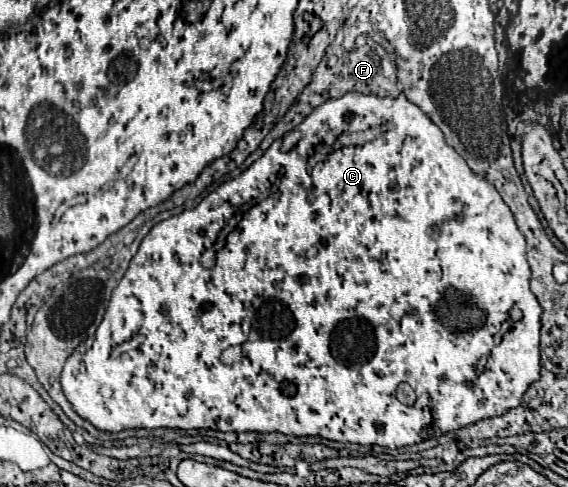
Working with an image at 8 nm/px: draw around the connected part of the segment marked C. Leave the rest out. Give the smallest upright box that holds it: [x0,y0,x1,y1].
[62,93,542,449]

